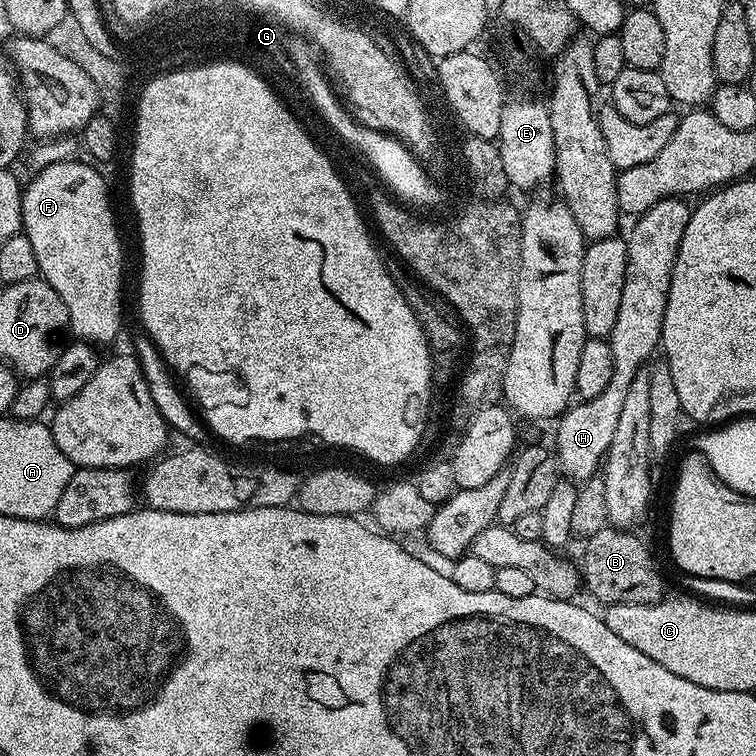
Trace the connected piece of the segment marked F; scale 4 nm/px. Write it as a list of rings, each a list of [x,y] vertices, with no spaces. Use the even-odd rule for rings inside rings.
[[[80,159],[54,162],[39,169],[36,177],[23,185],[22,232],[34,246],[39,275],[66,306],[71,335],[97,345],[108,344],[120,332],[124,248],[120,245],[108,184],[95,163]]]

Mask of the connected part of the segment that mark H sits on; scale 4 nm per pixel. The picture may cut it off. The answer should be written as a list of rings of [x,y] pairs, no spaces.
[[[665,198],[660,200],[650,210],[635,217],[632,229],[626,233],[628,249],[626,250],[626,278],[622,282],[622,302],[618,305],[618,319],[614,321],[614,330],[606,339],[610,346],[610,354],[614,358],[614,374],[610,374],[610,383],[606,390],[592,400],[585,400],[579,406],[572,406],[559,417],[560,425],[556,428],[555,455],[559,467],[569,481],[583,482],[597,475],[602,461],[608,455],[608,447],[614,438],[614,429],[618,426],[618,418],[622,415],[622,406],[630,391],[630,382],[641,375],[644,363],[647,365],[653,359],[652,351],[659,349],[664,335],[664,315],[666,302],[670,294],[670,278],[674,274],[674,262],[678,258],[678,246],[682,246],[682,234],[686,234],[686,226],[692,217],[692,208],[684,198]]]

